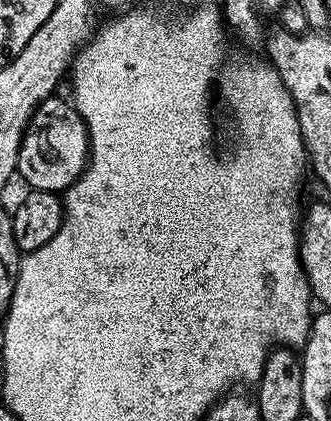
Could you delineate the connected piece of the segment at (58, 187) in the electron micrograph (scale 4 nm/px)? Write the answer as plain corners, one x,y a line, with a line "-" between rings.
56,94
45,98
29,118
19,151
17,175
37,192
66,193
87,164
87,127
70,99

